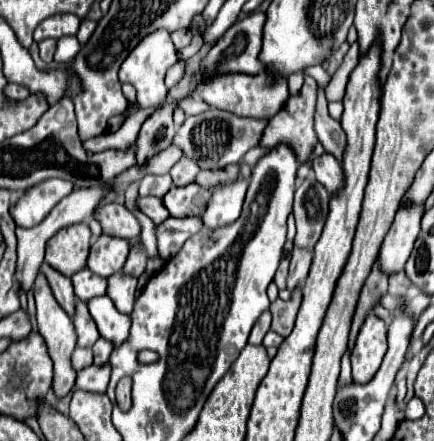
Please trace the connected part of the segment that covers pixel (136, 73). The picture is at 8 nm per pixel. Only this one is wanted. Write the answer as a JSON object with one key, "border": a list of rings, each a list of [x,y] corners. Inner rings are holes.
{"border":[[[157,30],[149,36],[145,36],[133,50],[131,54],[125,58],[125,62],[121,64],[119,68],[119,80],[121,82],[129,82],[135,86],[137,90],[137,102],[141,108],[163,108],[169,98],[167,98],[167,88],[163,84],[165,80],[165,72],[177,64],[179,58],[177,58],[177,48],[169,36],[167,30]]]}

